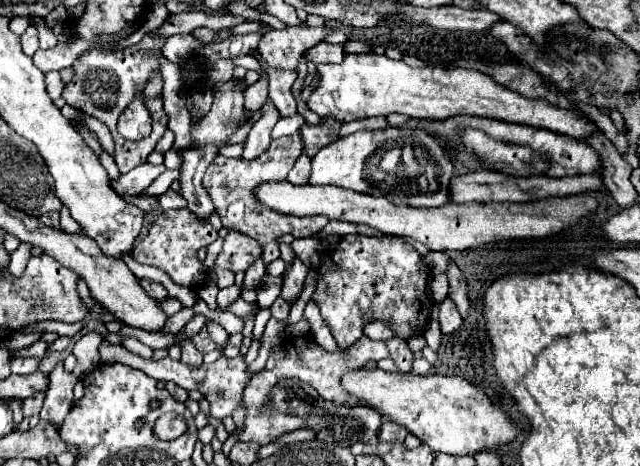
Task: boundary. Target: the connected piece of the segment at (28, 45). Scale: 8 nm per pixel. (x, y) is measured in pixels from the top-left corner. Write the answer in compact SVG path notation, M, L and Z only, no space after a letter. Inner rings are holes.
M27 27L27 31L21 35L21 43L23 43L23 51L31 57L39 49L39 33L37 33L37 29Z

